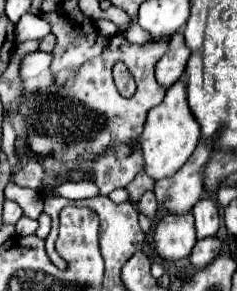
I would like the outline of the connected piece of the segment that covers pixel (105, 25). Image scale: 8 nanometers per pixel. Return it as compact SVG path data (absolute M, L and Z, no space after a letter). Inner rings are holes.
M106 19L94 20L93 24L97 33L103 37L109 38L110 36L115 35L118 31L117 26L113 22Z

